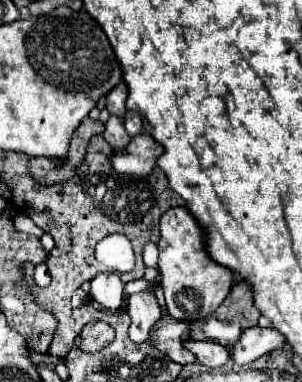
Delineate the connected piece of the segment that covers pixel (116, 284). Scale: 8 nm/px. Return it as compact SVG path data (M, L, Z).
M99 273L91 281L91 299L103 309L119 311L123 307L123 281L115 273Z

